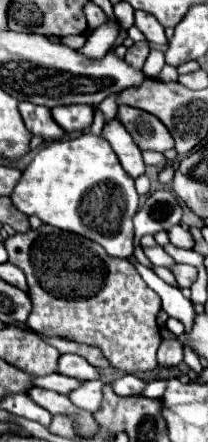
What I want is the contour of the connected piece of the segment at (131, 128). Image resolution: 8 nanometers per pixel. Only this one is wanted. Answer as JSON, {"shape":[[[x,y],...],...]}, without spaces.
{"shape":[[[119,106],[117,118],[141,150],[165,152],[173,148],[173,138],[169,130],[153,114],[141,112],[139,108],[131,108],[131,106]]]}

